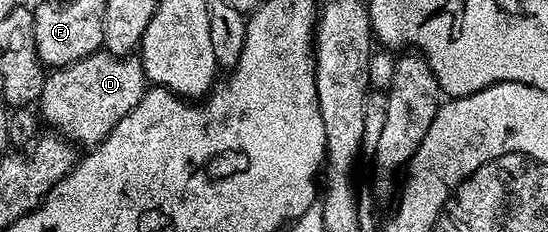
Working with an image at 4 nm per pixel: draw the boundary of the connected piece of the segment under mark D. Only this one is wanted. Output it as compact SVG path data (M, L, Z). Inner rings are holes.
M99 51L63 69L53 70L37 98L36 109L41 120L54 128L51 130L67 140L93 147L111 133L112 127L128 111L136 107L147 88L143 65L137 56L116 57Z

